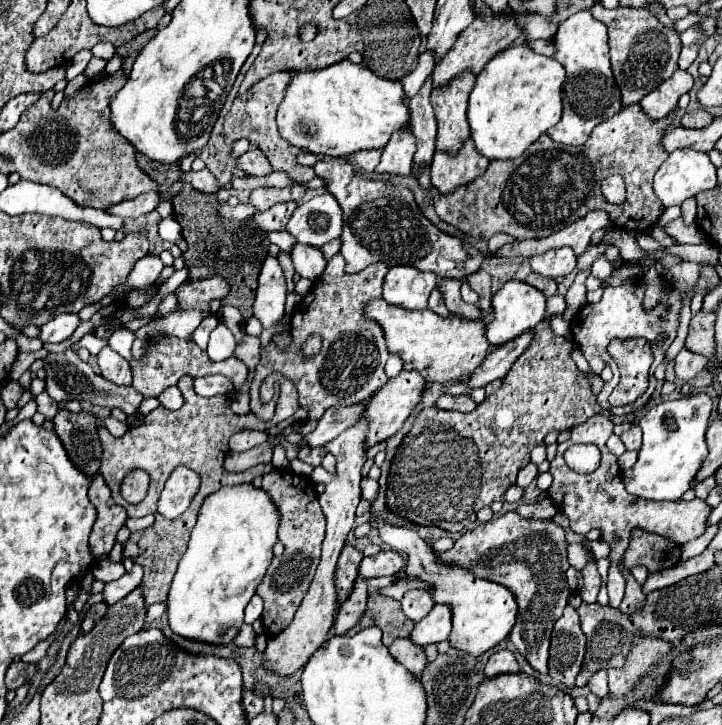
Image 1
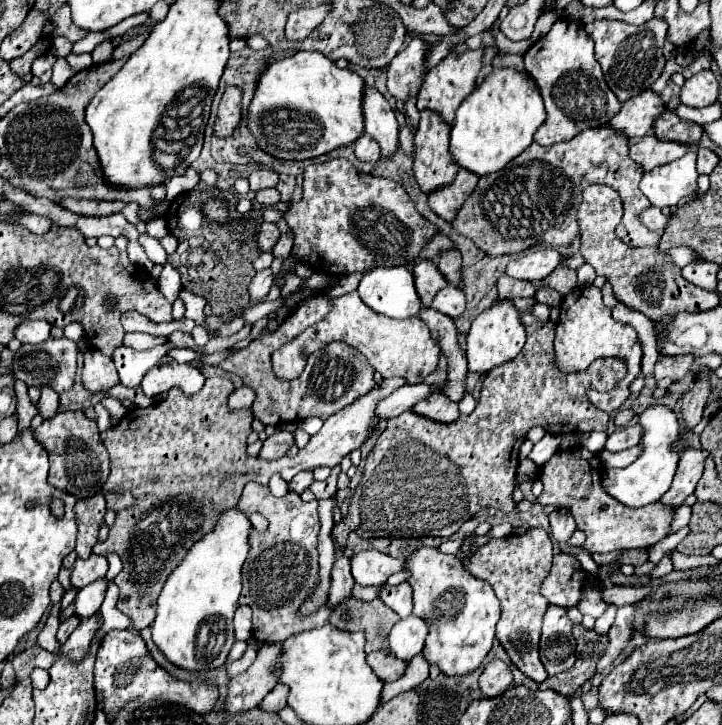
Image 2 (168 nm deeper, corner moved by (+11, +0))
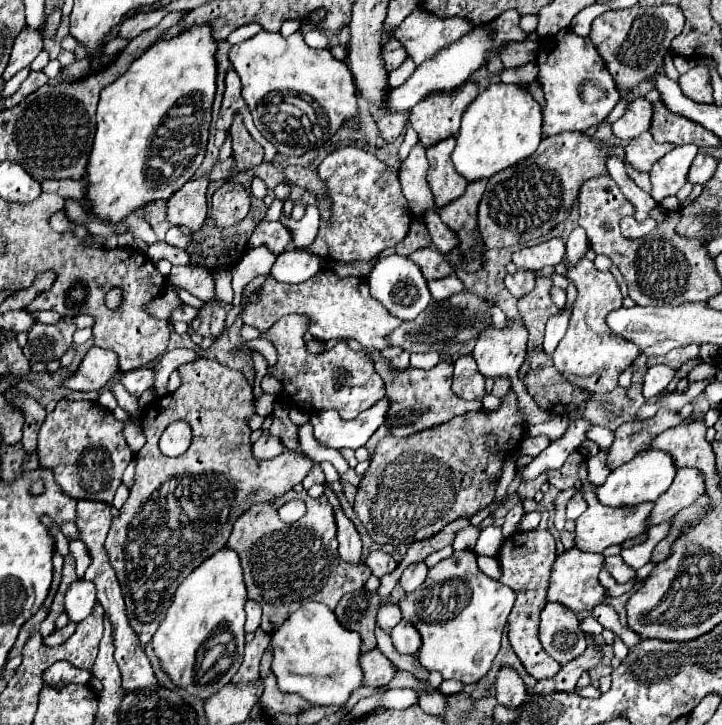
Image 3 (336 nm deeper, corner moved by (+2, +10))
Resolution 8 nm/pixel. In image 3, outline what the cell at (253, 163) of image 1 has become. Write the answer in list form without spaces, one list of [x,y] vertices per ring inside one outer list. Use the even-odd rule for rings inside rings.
[[[289,166],[285,170],[285,176],[291,184],[297,184],[301,188],[305,188],[307,192],[311,192],[317,198],[317,208],[321,214],[321,220],[329,220],[331,216],[331,202],[329,202],[329,190],[325,188],[325,182],[319,178],[317,172],[307,170],[303,166]]]

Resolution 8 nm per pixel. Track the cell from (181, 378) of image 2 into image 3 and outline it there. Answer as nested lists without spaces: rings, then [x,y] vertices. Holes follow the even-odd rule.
[[[139,368],[139,370],[127,372],[127,374],[117,374],[117,378],[135,396],[141,396],[143,390],[153,386],[153,372],[151,372],[151,368]]]

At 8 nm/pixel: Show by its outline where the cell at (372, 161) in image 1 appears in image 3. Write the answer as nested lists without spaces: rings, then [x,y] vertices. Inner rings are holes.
[[[403,112],[403,114],[393,114],[393,116],[381,116],[377,120],[377,128],[381,132],[381,136],[387,140],[387,142],[395,142],[401,134],[403,134],[403,128],[409,120],[409,112]]]

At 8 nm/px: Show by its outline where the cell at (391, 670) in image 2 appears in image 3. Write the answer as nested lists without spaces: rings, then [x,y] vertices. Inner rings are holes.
[[[377,648],[363,654],[359,658],[359,664],[363,670],[363,682],[361,682],[363,686],[383,686],[397,674],[395,664],[387,656],[383,656]]]

